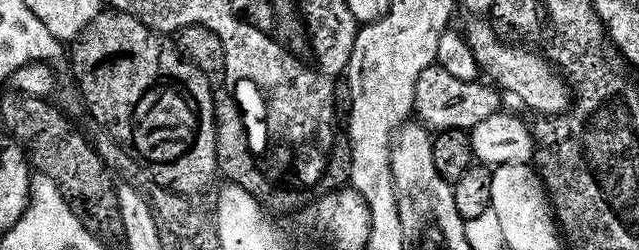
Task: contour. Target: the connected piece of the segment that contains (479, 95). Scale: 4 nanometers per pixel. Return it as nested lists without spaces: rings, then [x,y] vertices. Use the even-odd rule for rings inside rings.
[[[434,64],[425,67],[415,79],[415,105],[420,122],[426,129],[468,131],[491,113],[498,111],[499,104],[495,95],[489,93],[485,86],[475,82],[467,82],[451,74],[444,65]]]

